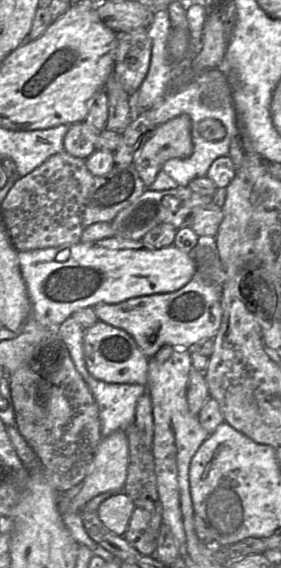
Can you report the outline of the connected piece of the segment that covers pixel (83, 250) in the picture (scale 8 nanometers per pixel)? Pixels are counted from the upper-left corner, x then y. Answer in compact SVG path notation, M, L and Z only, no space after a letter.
M110 237L91 242L78 242L69 247L48 247L44 249L35 249L30 251L19 251L18 260L21 269L22 277L25 281L28 296L32 305L32 311L35 319L46 327L58 327L67 318L69 318L75 311L85 308L94 307L99 303L117 304L133 297L144 295L151 295L157 293L170 293L181 289L194 276L197 270L196 260L191 253L186 253L171 244L165 248L154 249L146 246L142 240L129 240L117 237Z

